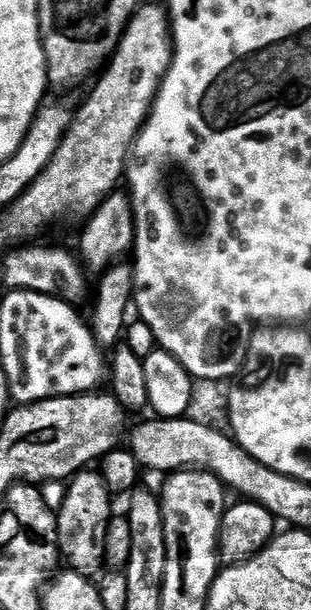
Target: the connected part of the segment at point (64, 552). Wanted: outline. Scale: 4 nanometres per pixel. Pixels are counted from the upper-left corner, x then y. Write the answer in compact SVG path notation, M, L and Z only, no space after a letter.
M93 469L77 472L68 480L64 499L55 511L55 543L68 566L78 573L90 573L103 563L103 540L109 526L111 492L104 475Z

